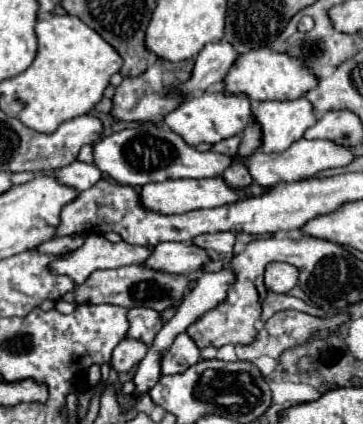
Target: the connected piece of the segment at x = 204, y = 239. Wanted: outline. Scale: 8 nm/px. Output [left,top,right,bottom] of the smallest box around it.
[193,232,235,254]

